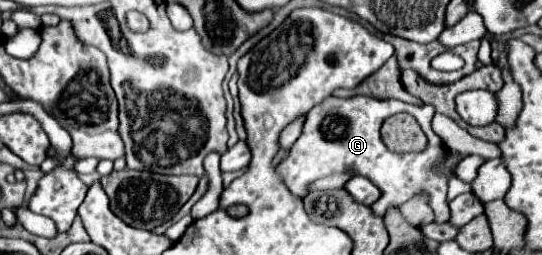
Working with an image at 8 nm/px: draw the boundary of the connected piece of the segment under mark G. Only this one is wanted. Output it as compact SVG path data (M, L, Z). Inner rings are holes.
M351 96L351 98L335 98L323 100L317 104L305 120L301 136L291 146L287 158L277 166L281 180L287 184L289 192L301 196L317 178L325 178L339 172L351 172L353 176L369 178L379 190L381 198L371 204L371 210L377 216L385 216L389 208L399 208L413 196L425 194L429 206L435 214L435 222L443 224L449 218L447 208L447 182L450 176L449 169L461 161L463 156L454 153L443 144L443 140L429 140L425 152L419 154L395 154L389 152L387 146L381 142L381 124L393 116L395 112L409 112L409 104L401 100L377 100L367 96ZM431 156L431 158L427 158ZM441 165L441 171L436 172L434 167Z

